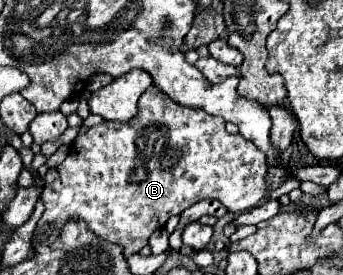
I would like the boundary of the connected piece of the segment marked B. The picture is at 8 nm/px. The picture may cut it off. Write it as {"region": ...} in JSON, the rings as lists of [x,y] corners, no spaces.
{"region":[[[152,85],[138,99],[138,113],[134,119],[128,123],[102,121],[72,143],[68,157],[58,165],[60,179],[44,185],[44,213],[34,229],[34,241],[52,243],[58,239],[62,227],[70,219],[78,219],[84,221],[88,229],[104,241],[120,245],[124,257],[128,259],[144,245],[148,245],[148,237],[154,231],[164,229],[172,215],[180,215],[184,209],[198,201],[218,199],[234,215],[258,207],[270,195],[270,191],[266,191],[266,155],[242,135],[230,135],[224,125],[226,121],[222,121],[222,117],[208,115],[200,107],[180,105]]]}

